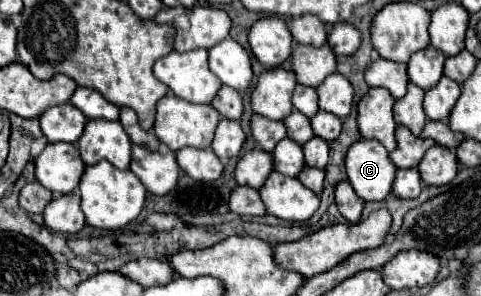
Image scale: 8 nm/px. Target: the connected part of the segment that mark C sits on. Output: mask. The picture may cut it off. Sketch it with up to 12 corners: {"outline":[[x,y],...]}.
{"outline":[[360,139],[346,153],[356,195],[390,195],[396,165],[376,139]]}

